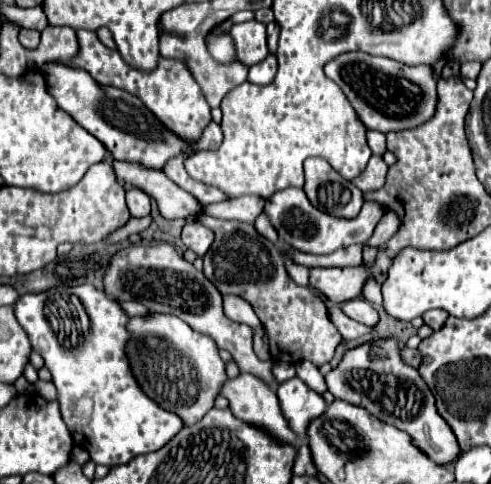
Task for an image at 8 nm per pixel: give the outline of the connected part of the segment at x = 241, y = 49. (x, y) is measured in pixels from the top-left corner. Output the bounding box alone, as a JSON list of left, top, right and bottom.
[231,19,269,67]

